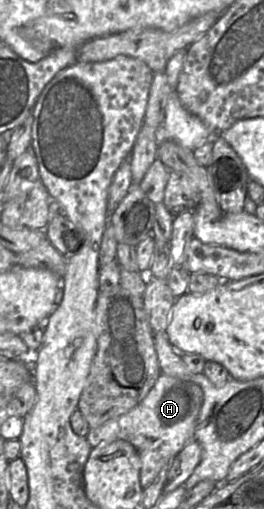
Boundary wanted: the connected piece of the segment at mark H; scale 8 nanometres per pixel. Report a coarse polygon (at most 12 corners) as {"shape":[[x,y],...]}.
{"shape":[[160,373],[129,412],[89,430],[131,443],[146,489],[193,440],[202,388]]}

